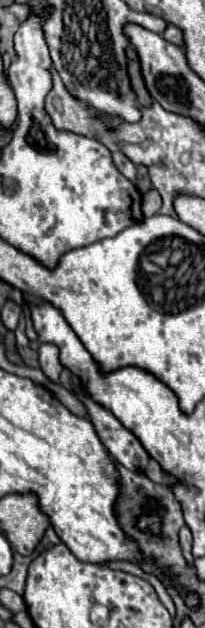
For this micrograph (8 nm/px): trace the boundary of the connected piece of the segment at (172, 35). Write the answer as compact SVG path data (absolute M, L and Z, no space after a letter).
M168 26L168 30L162 34L162 38L164 40L168 40L168 42L172 42L172 44L176 44L176 46L180 46L180 48L184 48L184 36L182 36L182 30L180 28L176 28L176 26Z

